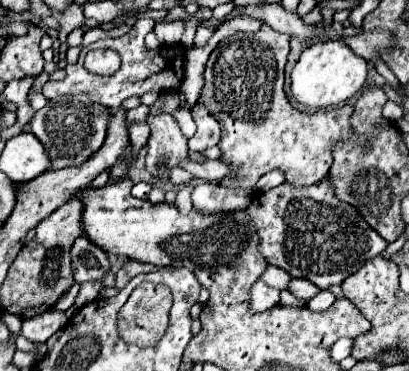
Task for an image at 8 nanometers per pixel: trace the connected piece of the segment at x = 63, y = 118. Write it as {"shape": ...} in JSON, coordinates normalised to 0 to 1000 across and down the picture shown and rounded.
{"shape":[[[193,253],[193,270],[120,270],[115,286],[86,302],[71,340],[76,356],[95,372],[95,383],[110,394],[110,410],[125,431],[125,458],[149,458],[164,447],[198,447],[208,431],[218,431],[257,383],[262,367],[262,334],[267,334],[267,291],[247,286],[242,275],[227,275],[218,253]]]}

